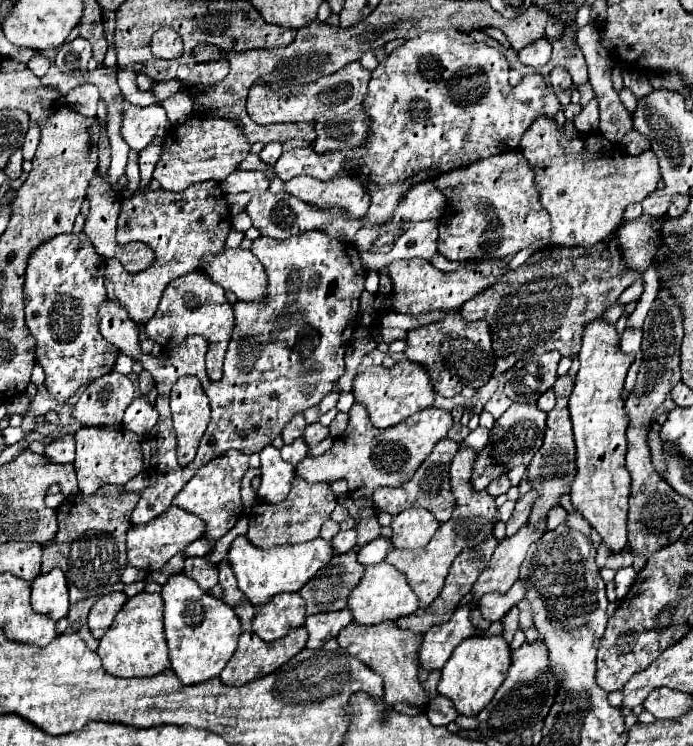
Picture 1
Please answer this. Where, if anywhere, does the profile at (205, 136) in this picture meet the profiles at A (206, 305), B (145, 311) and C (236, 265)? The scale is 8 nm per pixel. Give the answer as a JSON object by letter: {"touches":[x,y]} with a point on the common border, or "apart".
{"A":"apart","B":{"touches":[189,185]},"C":"apart"}

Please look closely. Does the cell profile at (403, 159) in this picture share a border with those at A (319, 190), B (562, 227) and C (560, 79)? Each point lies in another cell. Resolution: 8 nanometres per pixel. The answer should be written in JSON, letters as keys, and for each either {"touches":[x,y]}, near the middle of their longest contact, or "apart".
{"A":{"touches":[335,177]},"B":{"touches":[529,125]},"C":{"touches":[549,85]}}

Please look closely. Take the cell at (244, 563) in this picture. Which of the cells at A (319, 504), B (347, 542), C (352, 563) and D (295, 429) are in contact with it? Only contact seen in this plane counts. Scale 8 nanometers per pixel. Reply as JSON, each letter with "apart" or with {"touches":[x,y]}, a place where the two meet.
{"A":{"touches":[279,544]},"B":{"touches":[332,547]},"C":{"touches":[328,562]},"D":"apart"}

